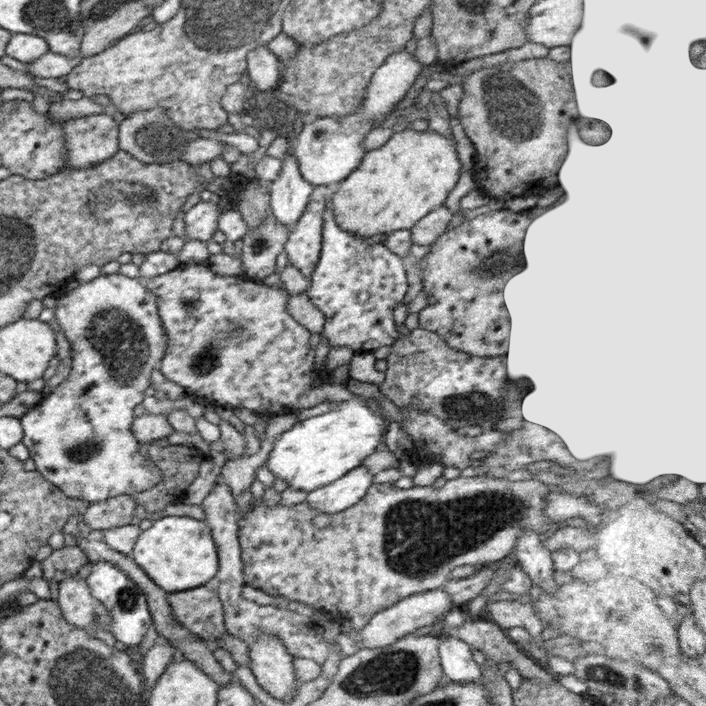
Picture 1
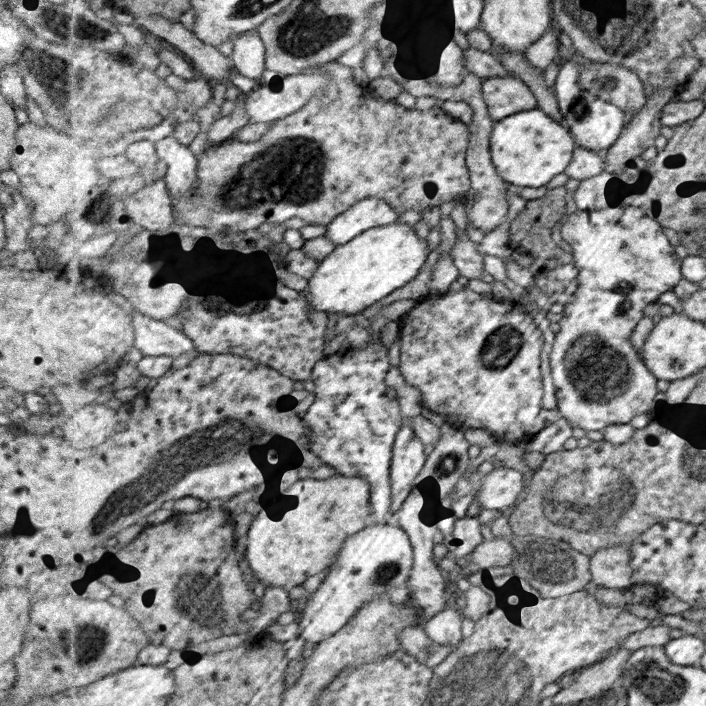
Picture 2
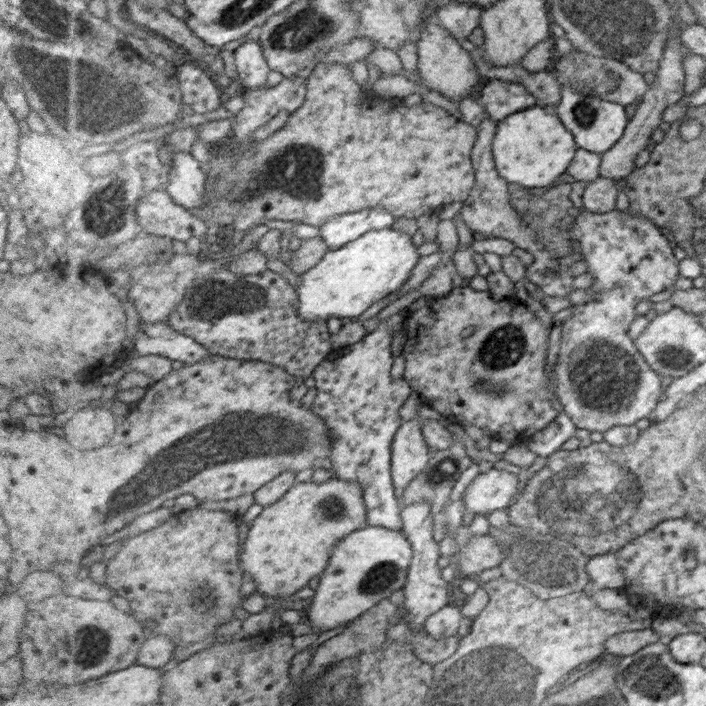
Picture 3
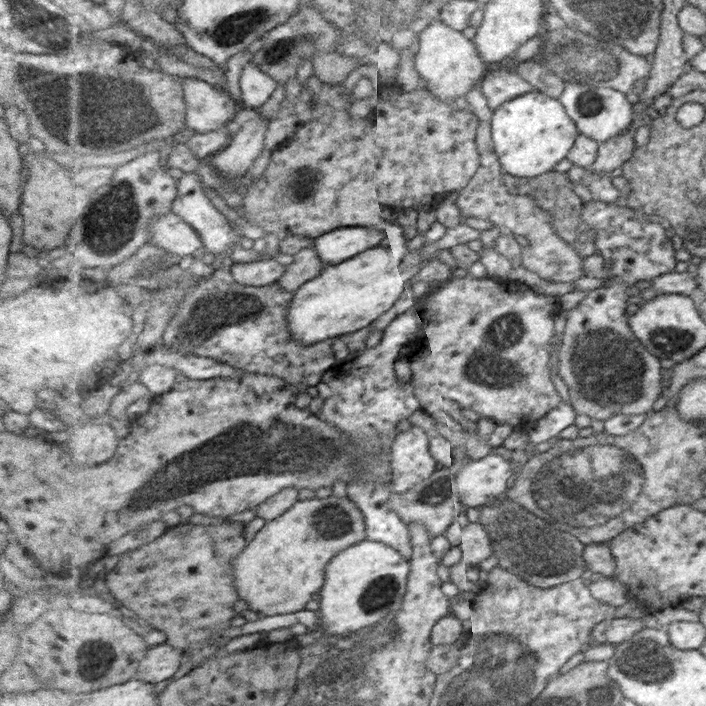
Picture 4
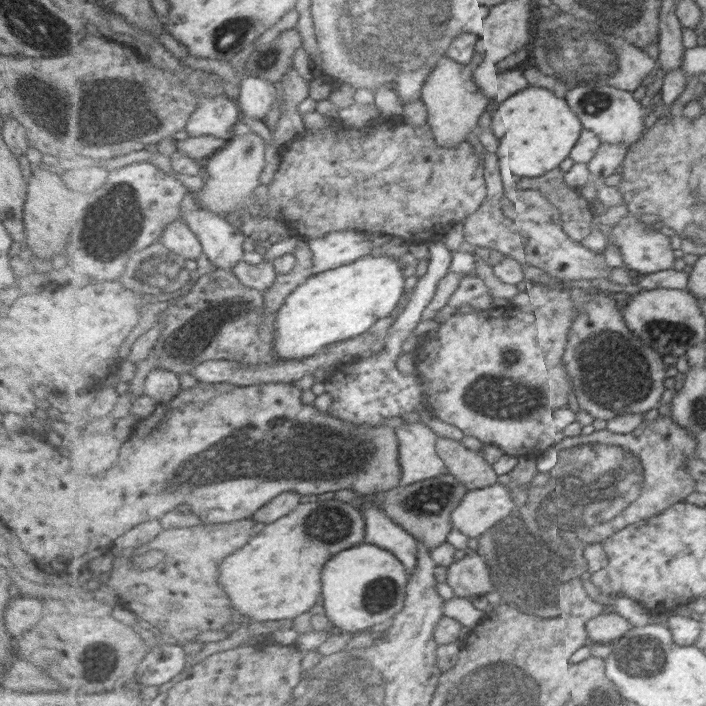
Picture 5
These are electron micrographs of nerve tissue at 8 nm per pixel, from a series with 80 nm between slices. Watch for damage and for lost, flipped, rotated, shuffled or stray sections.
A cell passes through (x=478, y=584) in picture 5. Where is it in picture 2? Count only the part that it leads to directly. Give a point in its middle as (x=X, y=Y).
(x=496, y=553)

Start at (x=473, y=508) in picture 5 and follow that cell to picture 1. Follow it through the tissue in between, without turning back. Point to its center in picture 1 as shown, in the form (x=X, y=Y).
(x=201, y=220)

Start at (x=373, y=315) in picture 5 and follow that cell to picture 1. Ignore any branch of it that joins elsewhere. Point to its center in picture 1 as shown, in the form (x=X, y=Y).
(x=308, y=453)

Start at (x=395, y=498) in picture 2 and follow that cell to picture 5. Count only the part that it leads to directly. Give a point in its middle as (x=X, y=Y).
(x=420, y=462)

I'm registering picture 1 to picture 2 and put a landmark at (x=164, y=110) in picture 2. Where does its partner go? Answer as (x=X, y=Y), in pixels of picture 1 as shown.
(x=538, y=599)

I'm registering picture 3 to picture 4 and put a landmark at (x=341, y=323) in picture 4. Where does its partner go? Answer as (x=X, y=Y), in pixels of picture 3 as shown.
(x=339, y=310)

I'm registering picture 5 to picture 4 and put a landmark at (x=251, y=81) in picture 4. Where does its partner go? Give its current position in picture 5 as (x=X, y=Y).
(x=251, y=84)

